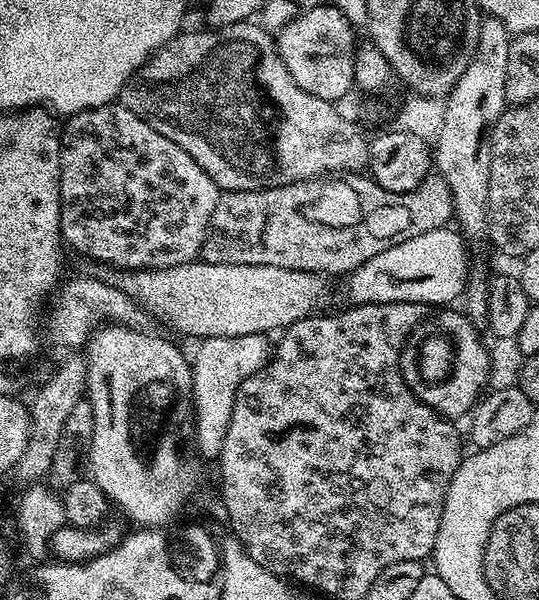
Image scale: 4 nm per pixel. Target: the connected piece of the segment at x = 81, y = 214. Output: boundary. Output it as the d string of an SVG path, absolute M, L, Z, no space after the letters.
M112 103L86 109L80 113L72 113L66 118L61 129L61 175L59 176L59 231L64 242L67 241L83 257L92 257L95 261L104 261L116 270L158 270L161 268L177 267L196 260L202 254L203 244L207 238L207 229L211 225L213 207L217 207L220 189L215 186L213 179L197 167L193 155L185 151L173 139L165 139L161 131L149 127L145 119L133 115L121 103Z

